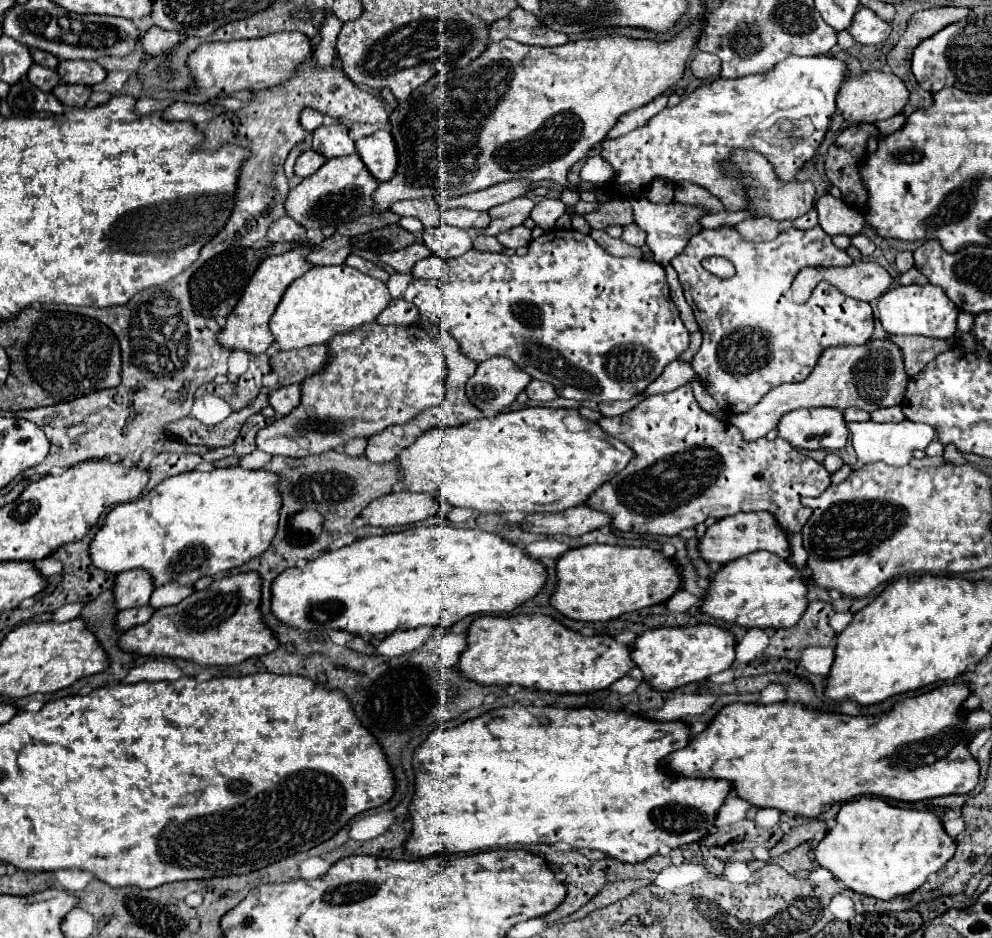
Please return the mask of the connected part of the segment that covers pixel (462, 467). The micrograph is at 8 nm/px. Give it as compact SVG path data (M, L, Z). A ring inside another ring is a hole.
M526 406L520 410L500 412L492 418L466 422L464 426L436 426L434 430L426 430L412 446L408 446L408 450L402 450L398 464L404 490L430 494L450 506L462 506L482 514L500 514L508 510L518 510L524 514L554 514L584 504L588 496L602 486L602 482L612 478L632 460L632 454L634 452L624 446L624 442L608 436L596 422L582 418L574 408Z

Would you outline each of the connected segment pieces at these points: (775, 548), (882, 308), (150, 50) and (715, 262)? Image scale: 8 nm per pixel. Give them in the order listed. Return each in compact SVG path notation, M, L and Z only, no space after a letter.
M742 512L742 514L734 514L718 520L716 524L708 526L706 534L700 538L698 550L702 560L706 560L708 564L726 564L734 558L740 558L758 550L768 550L780 558L790 556L790 544L788 544L786 532L780 528L776 518L766 512L748 512L748 514Z
M896 286L878 300L878 314L888 334L916 334L930 338L954 338L956 318L960 310L952 306L952 300L940 290L940 286Z
M152 26L146 32L142 32L140 46L142 46L146 56L160 58L162 54L166 56L170 50L174 50L182 42L182 38L184 36L178 32L170 32L170 30L164 30L160 26Z
M712 256L712 258L706 258L702 264L704 264L704 268L706 268L708 272L712 272L712 274L716 274L716 276L720 276L720 278L730 278L730 276L734 274L734 266L732 266L732 262L728 262L726 258L716 258L716 256Z

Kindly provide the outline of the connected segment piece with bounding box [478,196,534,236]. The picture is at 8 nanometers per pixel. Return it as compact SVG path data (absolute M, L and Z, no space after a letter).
M528 196L514 198L512 202L504 202L500 206L494 206L490 210L490 216L492 216L490 226L486 230L478 230L478 232L496 236L498 232L504 232L504 230L510 230L514 226L520 226L530 216L532 208L534 208L534 200L528 198Z

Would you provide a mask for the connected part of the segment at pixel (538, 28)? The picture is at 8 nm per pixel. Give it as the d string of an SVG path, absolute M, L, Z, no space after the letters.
M514 8L506 18L496 20L490 30L490 42L496 40L516 40L516 42L526 42L530 46L558 46L568 42L568 36L564 32L554 32L548 30L534 14L528 14L524 8Z

